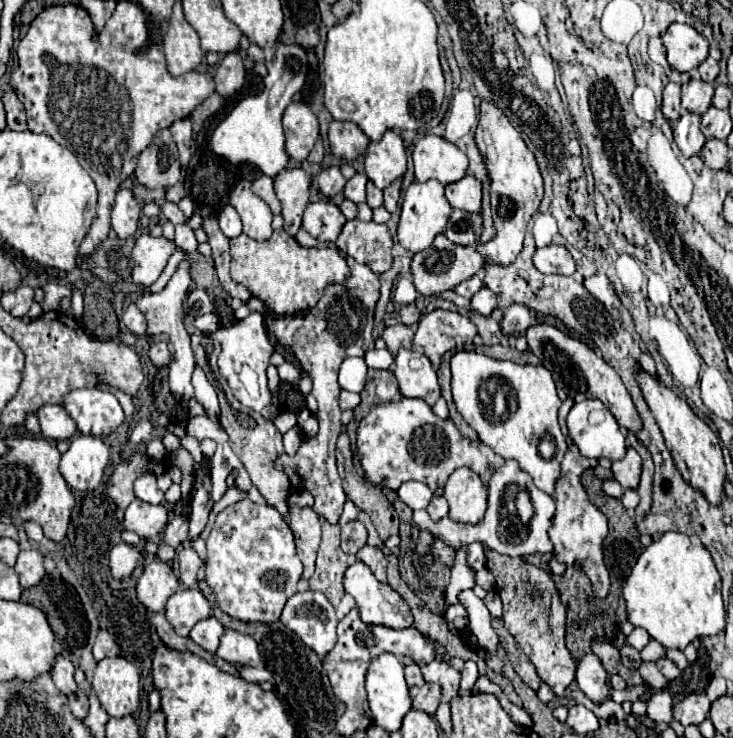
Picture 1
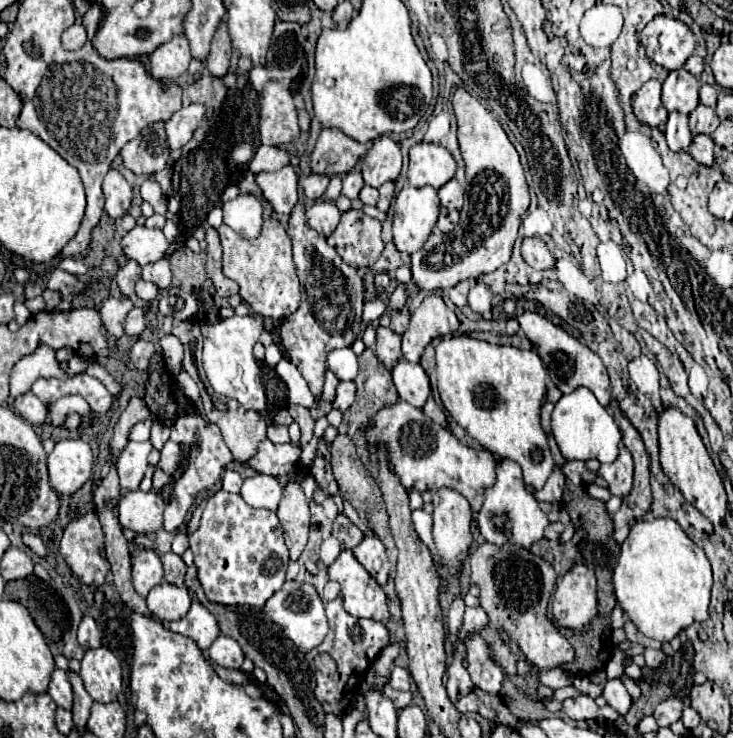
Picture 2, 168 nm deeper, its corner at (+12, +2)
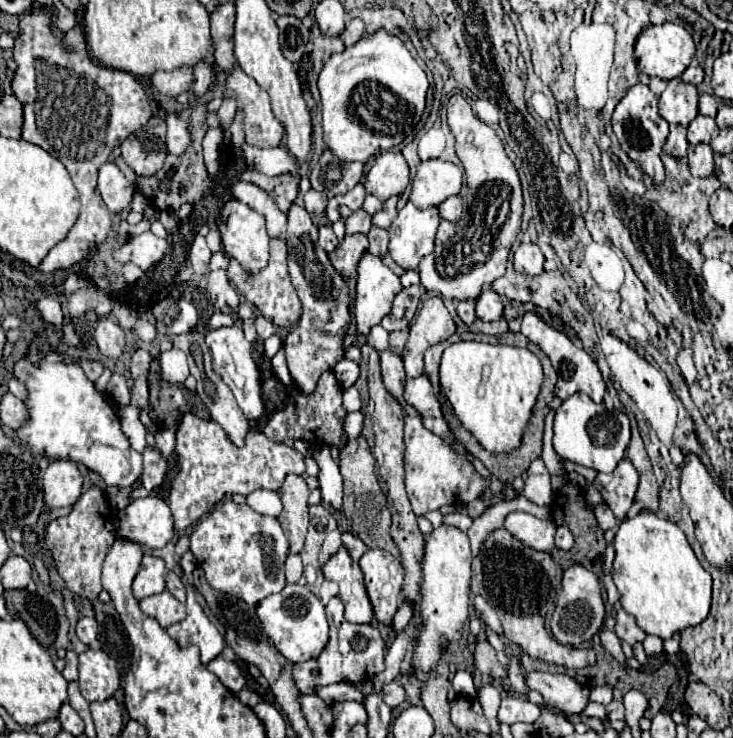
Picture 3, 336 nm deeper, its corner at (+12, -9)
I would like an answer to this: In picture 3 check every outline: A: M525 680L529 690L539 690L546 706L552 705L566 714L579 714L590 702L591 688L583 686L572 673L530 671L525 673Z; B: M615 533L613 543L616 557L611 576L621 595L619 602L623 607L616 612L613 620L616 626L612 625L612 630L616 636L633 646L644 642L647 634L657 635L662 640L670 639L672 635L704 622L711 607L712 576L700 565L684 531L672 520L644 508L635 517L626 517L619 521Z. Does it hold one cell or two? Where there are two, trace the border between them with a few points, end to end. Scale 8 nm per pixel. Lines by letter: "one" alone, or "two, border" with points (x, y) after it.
A: one
B: two, border (622, 608), (635, 619), (635, 622), (646, 634)

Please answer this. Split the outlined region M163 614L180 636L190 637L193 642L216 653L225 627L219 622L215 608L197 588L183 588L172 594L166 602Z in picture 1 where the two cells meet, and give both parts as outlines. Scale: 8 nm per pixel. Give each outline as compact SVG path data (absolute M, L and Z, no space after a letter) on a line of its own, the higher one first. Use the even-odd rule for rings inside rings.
M197 586L181 587L168 598L163 614L178 635L189 637L196 622L215 614L215 608L211 607L211 603Z
M213 614L209 618L196 622L189 632L189 637L205 650L216 653L224 632L224 625L219 622L218 616Z

